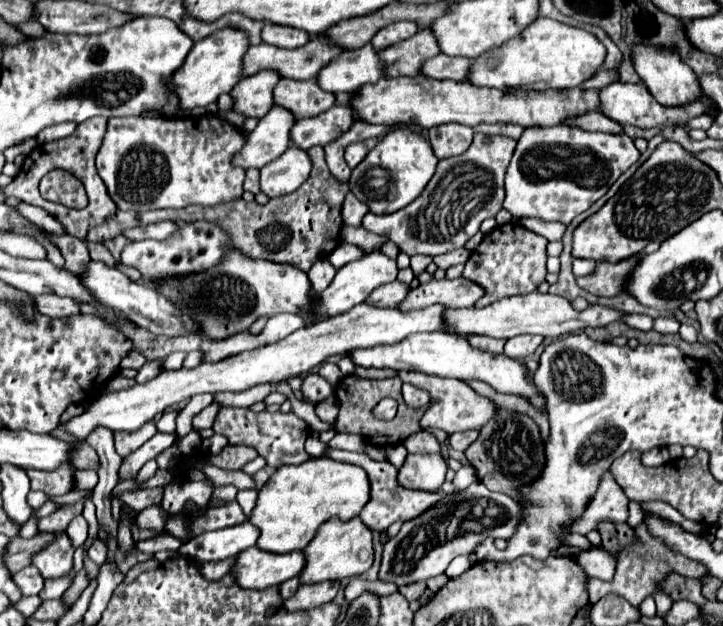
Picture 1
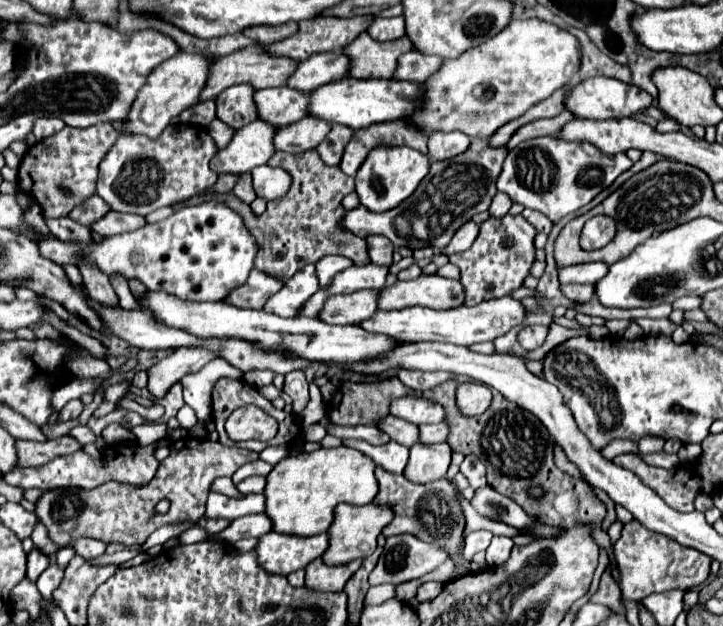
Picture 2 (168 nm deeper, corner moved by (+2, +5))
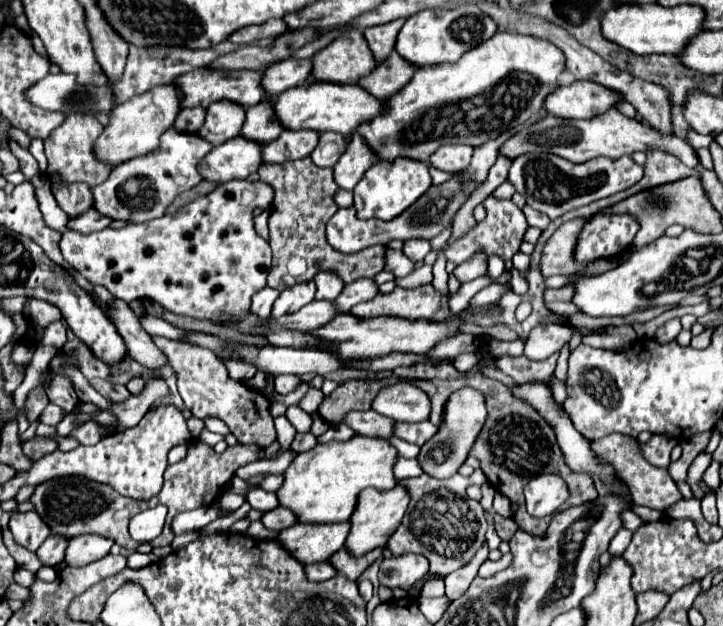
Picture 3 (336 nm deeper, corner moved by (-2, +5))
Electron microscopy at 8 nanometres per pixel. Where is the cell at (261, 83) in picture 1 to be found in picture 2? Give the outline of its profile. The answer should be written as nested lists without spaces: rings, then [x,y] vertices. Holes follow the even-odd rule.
[[[233,85],[227,91],[223,91],[215,103],[217,103],[217,119],[221,119],[231,129],[241,129],[247,123],[255,121],[255,107],[251,107],[251,87],[247,85]]]

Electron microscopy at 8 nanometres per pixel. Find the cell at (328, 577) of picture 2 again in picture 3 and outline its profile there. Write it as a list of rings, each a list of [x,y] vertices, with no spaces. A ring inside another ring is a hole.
[[[339,549],[331,559],[329,563],[339,571],[339,575],[351,579],[351,581],[357,581],[359,575],[377,559],[381,557],[381,549],[373,549],[371,553],[363,555],[363,557],[351,557],[345,549]]]

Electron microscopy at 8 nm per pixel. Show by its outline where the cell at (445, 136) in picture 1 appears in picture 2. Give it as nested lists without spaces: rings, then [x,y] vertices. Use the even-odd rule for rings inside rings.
[[[451,131],[449,135],[435,133],[429,137],[429,157],[433,161],[451,159],[455,155],[465,153],[469,145],[471,145],[471,139],[467,135],[463,135],[461,131]]]

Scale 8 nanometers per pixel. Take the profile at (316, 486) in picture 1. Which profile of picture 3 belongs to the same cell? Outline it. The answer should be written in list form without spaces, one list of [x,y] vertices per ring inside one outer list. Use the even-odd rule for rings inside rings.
[[[355,435],[349,441],[331,441],[313,447],[311,451],[299,453],[295,461],[289,465],[289,469],[283,473],[283,485],[277,491],[277,499],[281,507],[291,509],[297,515],[299,523],[343,523],[349,521],[357,495],[367,489],[375,487],[377,491],[387,491],[395,487],[395,477],[393,477],[393,463],[397,459],[397,451],[385,441],[385,439],[373,439],[373,437],[363,437]]]

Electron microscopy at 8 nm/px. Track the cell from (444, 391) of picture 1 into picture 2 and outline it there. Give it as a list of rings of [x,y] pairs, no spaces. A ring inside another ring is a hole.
[[[399,397],[395,401],[391,401],[389,413],[405,419],[409,423],[421,425],[421,423],[441,423],[443,421],[443,407],[439,407],[437,403],[423,399],[423,397]]]

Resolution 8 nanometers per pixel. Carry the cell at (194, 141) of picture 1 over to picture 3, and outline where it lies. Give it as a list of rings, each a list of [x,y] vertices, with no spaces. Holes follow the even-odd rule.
[[[175,127],[167,129],[157,151],[115,165],[107,181],[91,189],[95,197],[95,209],[111,219],[129,219],[133,223],[163,217],[179,193],[189,191],[203,181],[197,165],[211,149],[211,143],[207,143],[197,133],[179,133]]]

